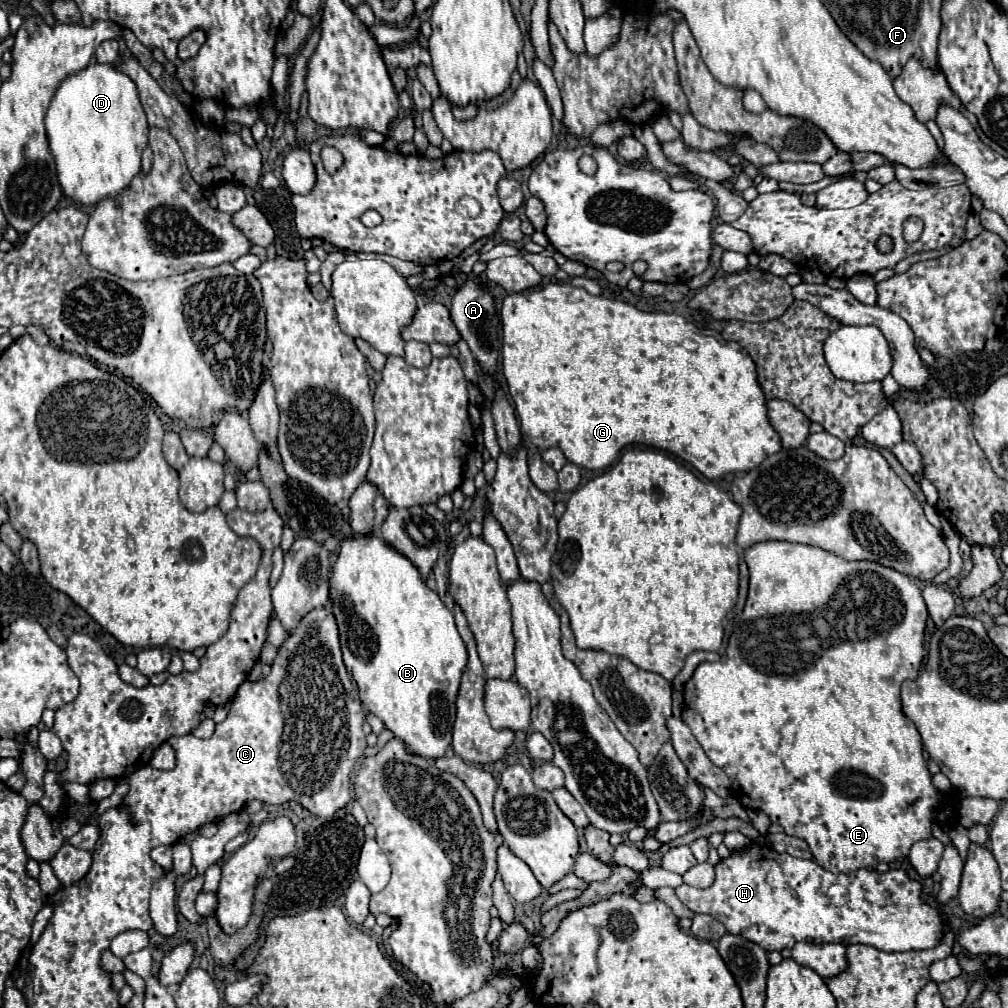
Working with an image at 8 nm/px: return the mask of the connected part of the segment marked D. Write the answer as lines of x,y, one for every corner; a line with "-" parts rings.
90,63
80,73
62,81
46,113
46,135
64,197
82,205
96,205
106,197
116,197
140,173
140,155
148,145
148,123
134,81
112,65

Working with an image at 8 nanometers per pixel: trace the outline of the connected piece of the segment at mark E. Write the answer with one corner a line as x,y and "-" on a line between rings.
788,541
756,543
746,549
744,561
749,570
749,588
748,601
742,611
742,631
732,633
724,659
716,663
700,663
696,667
694,675
684,687
682,719
692,729
708,759
724,769
724,773
728,775
732,783
732,797
738,799
746,809
764,811
772,823
784,827
786,835
804,839
810,845
810,851
820,867
832,873
852,873
862,867
876,867
880,861
892,863
904,859
908,855
908,849
916,841
932,837
930,827
934,819
938,823
950,823
952,819
956,819
956,809
946,797
936,793
932,785
932,775
928,773
922,755
920,733
916,725
904,715
900,699
900,687
904,679
916,679
924,659
922,641
928,611
918,585
908,575
880,563
846,561
832,551

